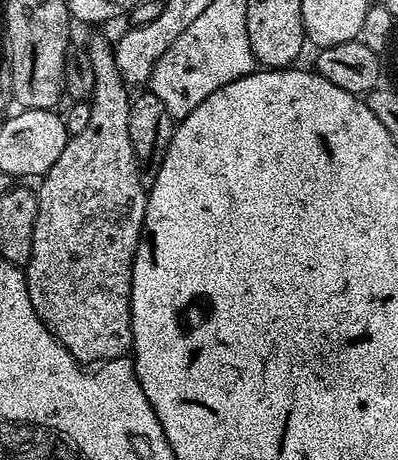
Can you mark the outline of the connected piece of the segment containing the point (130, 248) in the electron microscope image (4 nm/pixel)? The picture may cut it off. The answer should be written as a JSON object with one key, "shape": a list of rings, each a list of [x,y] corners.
{"shape":[[[97,41],[87,51],[88,61],[91,63],[91,68],[94,72],[95,83],[94,91],[90,105],[90,118],[88,120],[87,127],[78,134],[70,136],[67,147],[63,147],[63,155],[59,155],[59,160],[55,162],[55,167],[51,167],[51,171],[47,171],[44,177],[40,178],[39,184],[36,186],[35,192],[37,194],[37,218],[35,219],[35,235],[33,236],[33,242],[31,243],[31,259],[29,264],[24,266],[23,272],[25,275],[25,282],[27,283],[27,295],[31,295],[31,307],[35,307],[35,315],[39,315],[39,319],[47,327],[47,331],[51,336],[54,337],[59,344],[62,345],[66,351],[75,358],[78,363],[86,363],[85,361],[97,361],[93,363],[104,363],[106,361],[114,361],[116,357],[126,356],[133,348],[133,328],[131,327],[131,287],[133,286],[133,260],[137,254],[137,244],[141,241],[141,230],[145,227],[145,199],[147,196],[147,185],[146,182],[141,182],[142,170],[139,168],[137,163],[137,157],[133,153],[131,147],[131,135],[129,134],[129,103],[131,100],[131,89],[130,86],[125,84],[125,80],[121,77],[119,67],[115,63],[115,55],[113,54],[113,45],[110,42]]]}

